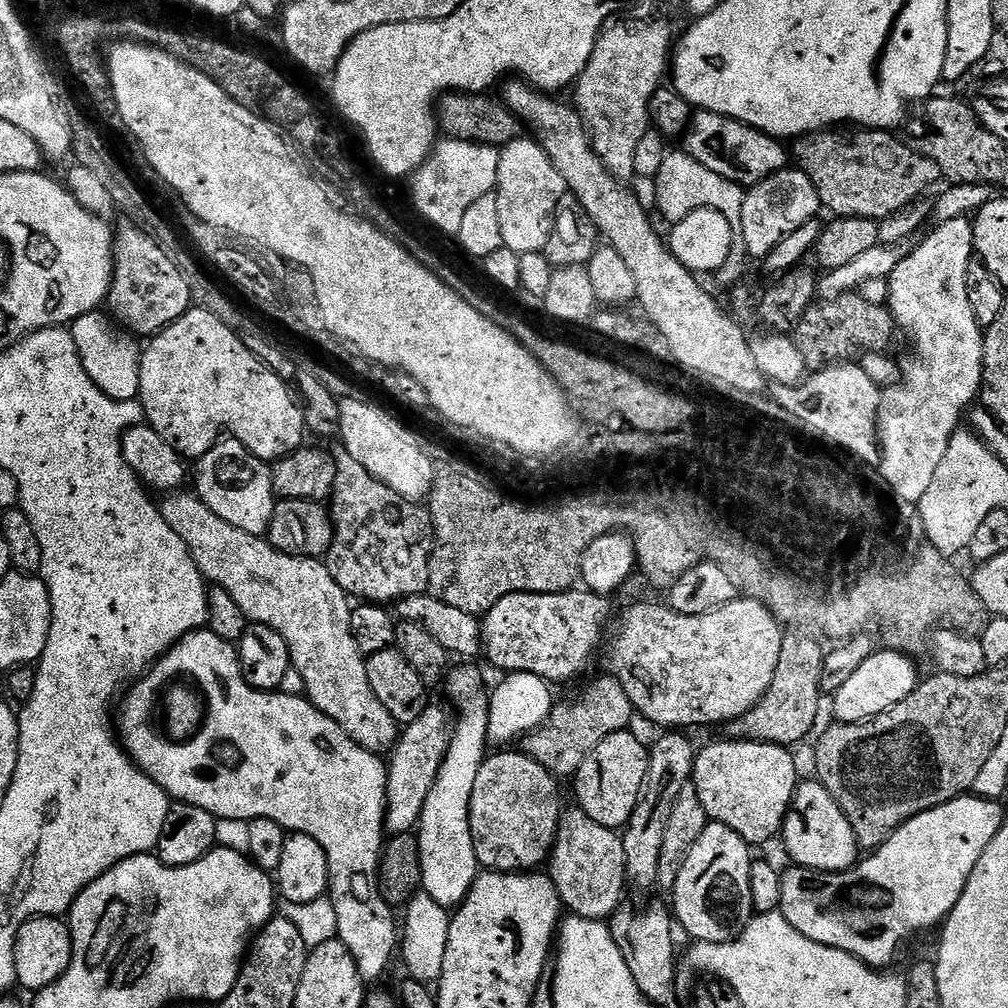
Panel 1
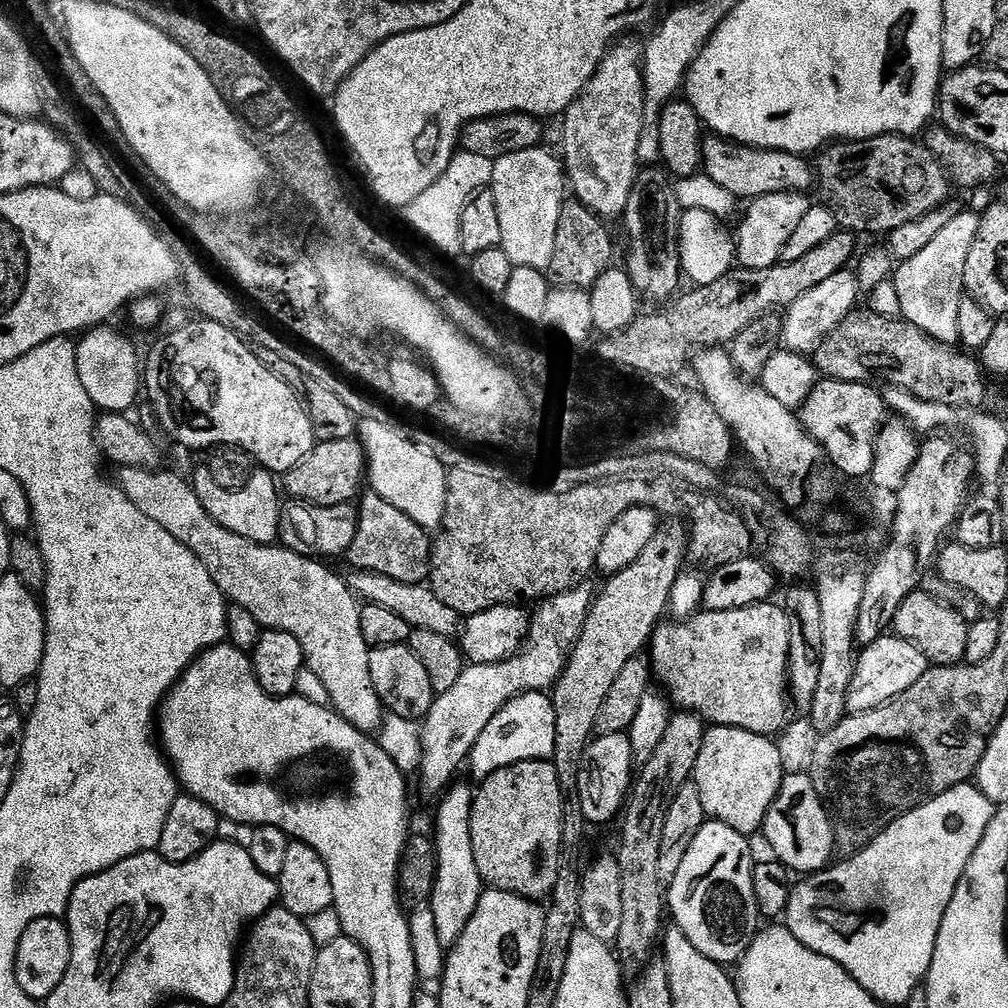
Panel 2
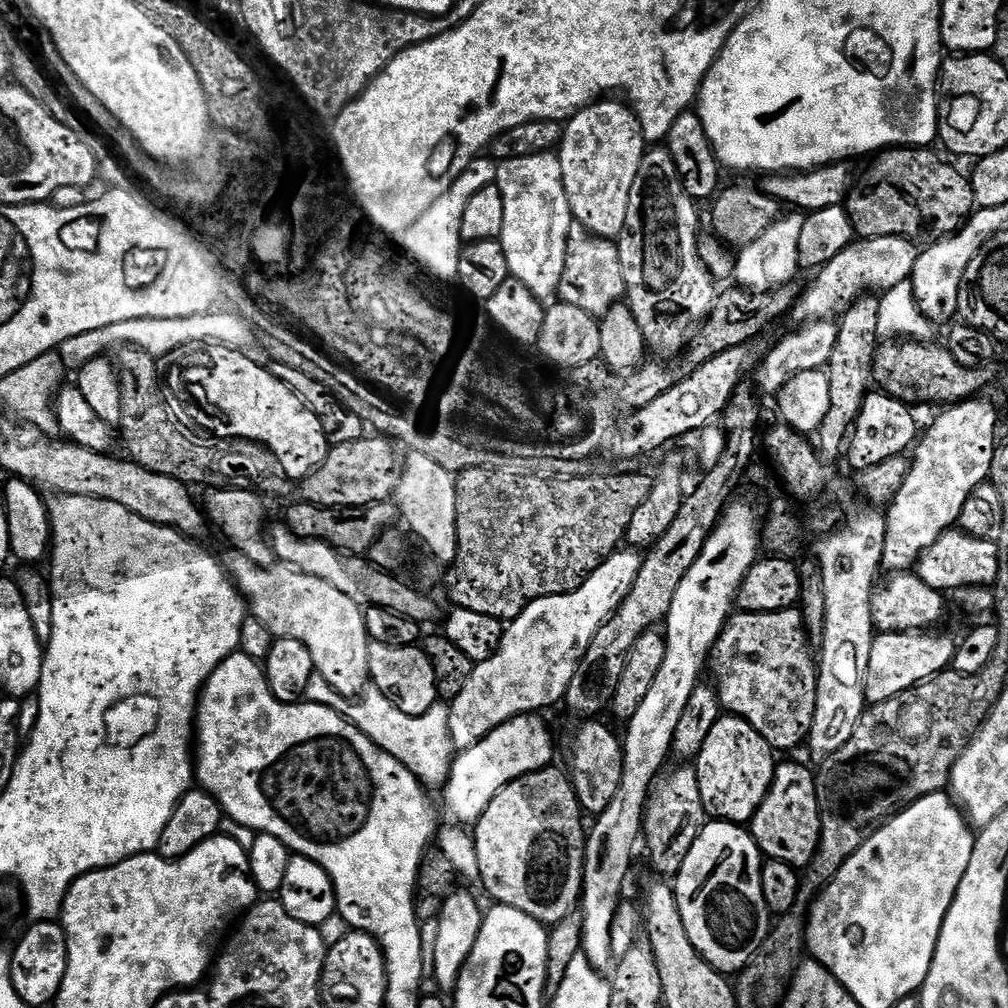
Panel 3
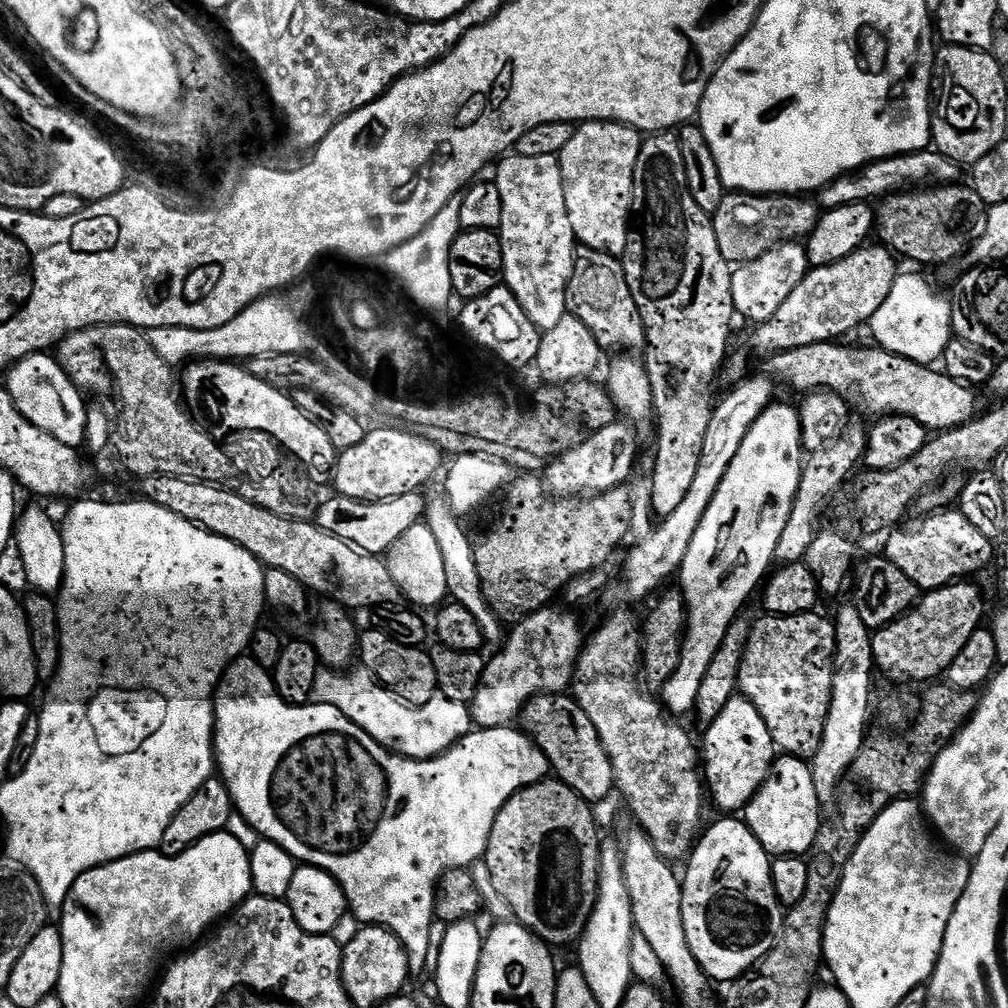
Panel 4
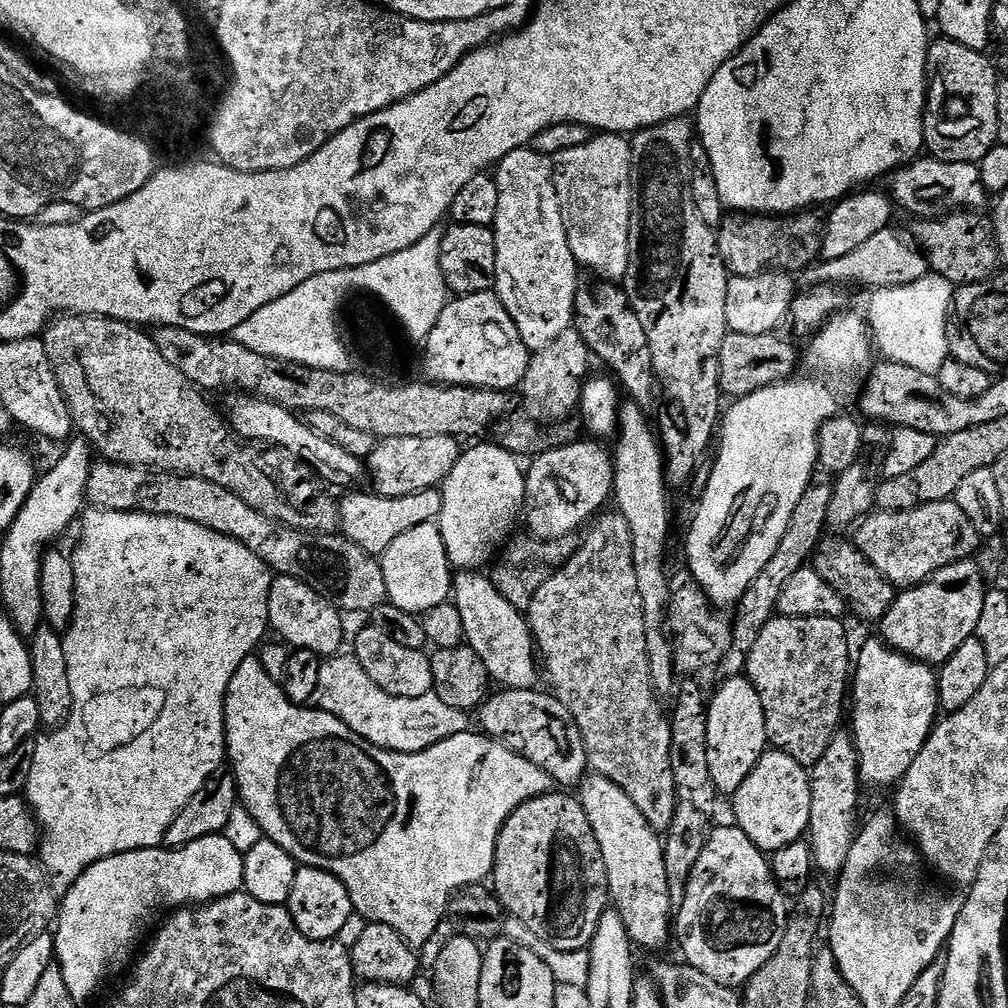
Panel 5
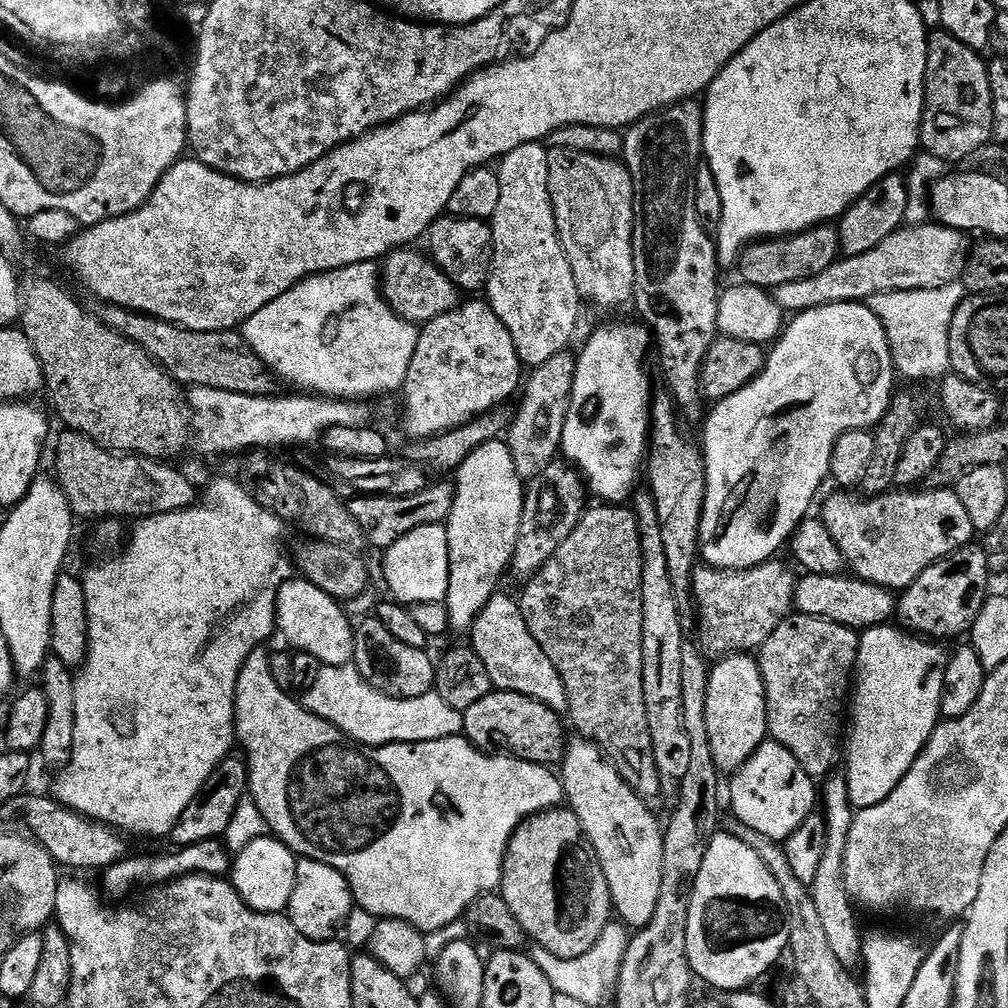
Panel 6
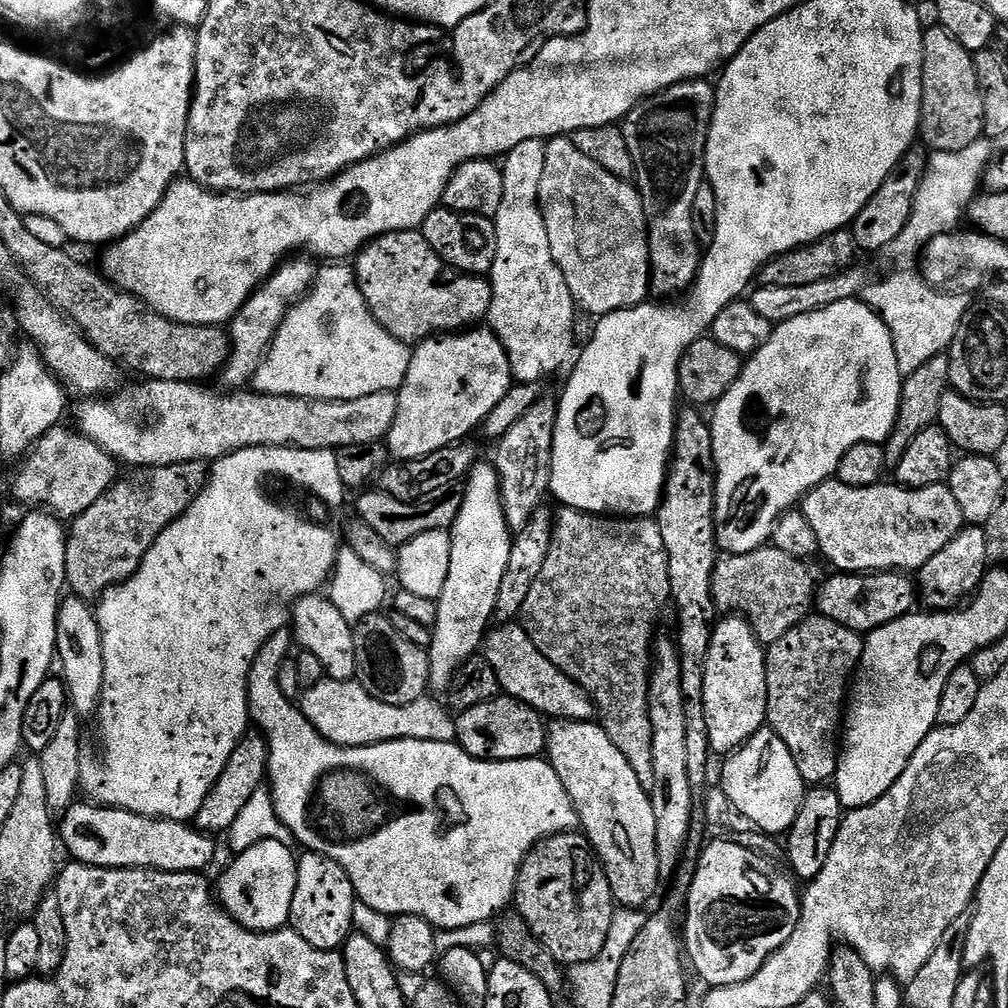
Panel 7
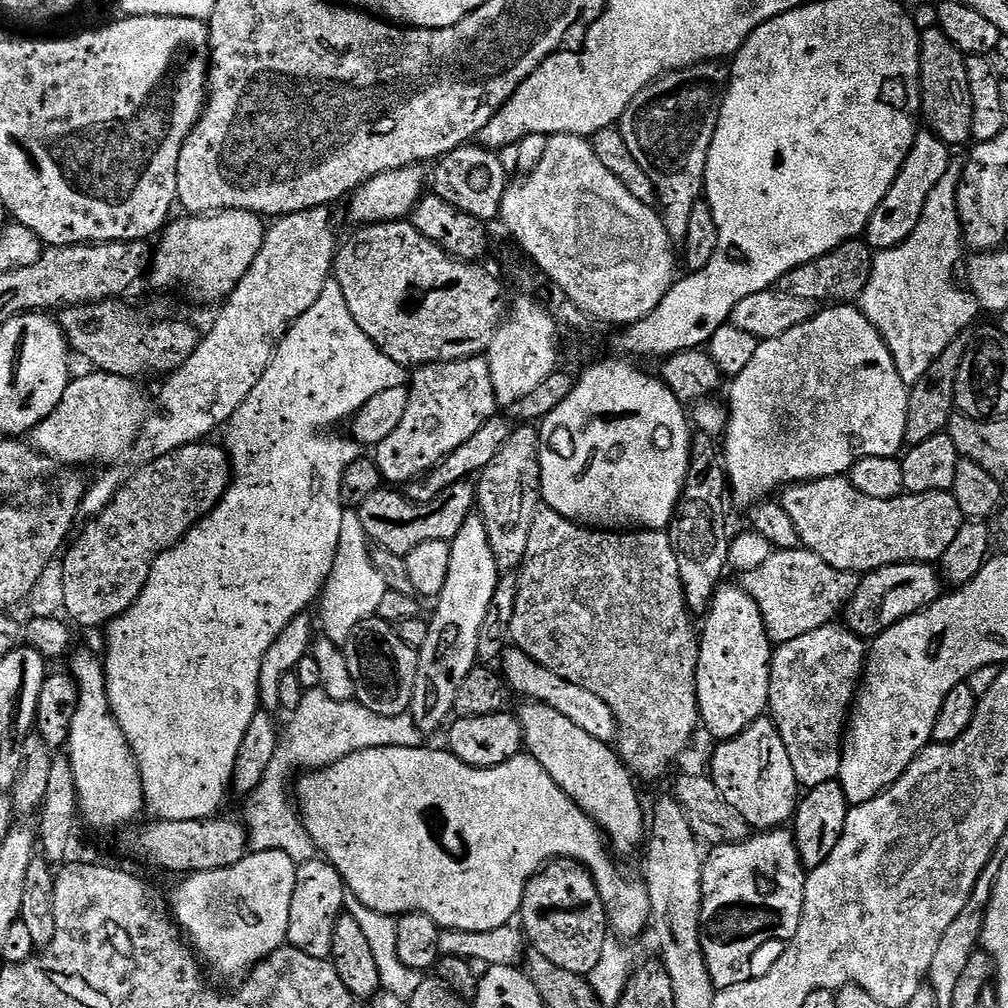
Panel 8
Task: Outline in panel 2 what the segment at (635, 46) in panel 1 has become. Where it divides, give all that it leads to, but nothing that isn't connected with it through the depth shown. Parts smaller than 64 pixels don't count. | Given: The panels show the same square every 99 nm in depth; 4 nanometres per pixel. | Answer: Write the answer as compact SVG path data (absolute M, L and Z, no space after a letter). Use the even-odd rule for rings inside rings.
M617 43L615 47L609 51L604 57L600 68L590 78L588 85L580 90L580 97L577 98L572 105L562 113L562 121L564 120L564 156L562 155L562 163L567 169L566 180L574 191L575 199L585 204L590 211L601 218L609 218L608 216L623 217L626 206L630 202L630 194L634 190L634 182L638 173L641 171L642 165L638 158L638 142L642 138L642 130L644 129L644 70L642 67L642 59L640 60L640 52L632 44Z

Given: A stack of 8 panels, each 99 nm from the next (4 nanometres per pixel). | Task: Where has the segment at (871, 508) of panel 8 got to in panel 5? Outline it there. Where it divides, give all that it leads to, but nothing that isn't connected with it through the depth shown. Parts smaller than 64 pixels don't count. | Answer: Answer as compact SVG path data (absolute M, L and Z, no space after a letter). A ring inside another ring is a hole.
M951 499L930 502L926 506L918 506L914 510L905 512L873 511L872 515L855 529L854 543L860 553L897 589L907 590L932 579L933 574L938 570L942 570L954 562L975 557L981 548L982 537L974 530L970 518L966 518L966 514L962 514L955 499Z

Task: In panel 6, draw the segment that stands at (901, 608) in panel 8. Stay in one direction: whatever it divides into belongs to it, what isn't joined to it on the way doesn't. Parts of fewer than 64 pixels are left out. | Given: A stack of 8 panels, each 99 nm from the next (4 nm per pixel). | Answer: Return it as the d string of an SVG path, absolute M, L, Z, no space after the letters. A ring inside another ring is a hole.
M822 574L801 575L796 582L795 611L801 616L824 616L830 622L838 622L847 628L863 630L878 628L893 619L898 603L891 591L869 580L861 580L852 574L823 576Z

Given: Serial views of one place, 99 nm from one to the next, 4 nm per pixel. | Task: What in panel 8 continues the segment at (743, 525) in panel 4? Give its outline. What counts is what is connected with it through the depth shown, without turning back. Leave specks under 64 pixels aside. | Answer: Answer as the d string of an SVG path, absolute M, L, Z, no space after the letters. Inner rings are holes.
M852 304L825 307L817 311L814 318L802 322L802 326L794 326L794 330L786 330L786 334L778 334L778 338L761 340L746 370L742 370L742 374L734 377L731 384L732 389L728 392L728 400L726 399L728 427L722 433L722 455L724 470L728 474L731 499L735 503L737 500L744 510L751 509L752 505L759 501L769 499L776 487L779 489L781 486L795 486L809 480L848 474L851 473L853 464L857 464L864 456L866 458L899 457L905 447L906 418L909 416L909 385L906 385L898 374L894 366L894 358L882 334L878 334L876 327L864 317L859 307Z

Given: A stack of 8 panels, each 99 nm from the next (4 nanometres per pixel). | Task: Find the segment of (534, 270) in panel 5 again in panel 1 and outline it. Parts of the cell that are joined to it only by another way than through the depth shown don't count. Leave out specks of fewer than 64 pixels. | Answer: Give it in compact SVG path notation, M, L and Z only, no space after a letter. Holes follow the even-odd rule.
M521 138L504 145L498 158L494 195L498 202L504 247L515 252L517 257L543 253L550 238L554 210L566 195L562 174L554 170L554 162L550 162L544 147L531 138Z

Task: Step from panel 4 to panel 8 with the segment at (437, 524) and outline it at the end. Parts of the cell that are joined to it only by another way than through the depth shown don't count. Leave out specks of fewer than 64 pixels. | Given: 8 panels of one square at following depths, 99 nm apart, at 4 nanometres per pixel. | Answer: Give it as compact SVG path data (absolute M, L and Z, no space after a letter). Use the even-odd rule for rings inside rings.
M515 646L505 647L504 654L498 661L498 668L505 684L515 695L517 692L518 695L524 696L520 698L525 701L537 700L546 706L554 706L554 710L558 710L558 714L570 718L570 722L575 722L581 730L586 730L586 734L598 738L598 742L606 742L610 745L617 743L620 731L618 722L614 718L614 710L610 710L610 706L606 706L606 702L602 702L602 698L598 698L598 694L590 694L590 690L586 690L586 686L574 686L574 682L566 682L566 678L558 678L558 674L554 674L554 670L534 662L534 658L530 658Z

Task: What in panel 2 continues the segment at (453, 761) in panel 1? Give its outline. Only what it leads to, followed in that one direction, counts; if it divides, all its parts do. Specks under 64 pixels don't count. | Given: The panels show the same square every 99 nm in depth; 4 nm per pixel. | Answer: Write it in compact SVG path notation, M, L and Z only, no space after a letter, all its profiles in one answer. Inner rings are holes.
M459 782L453 783L447 789L444 801L436 812L436 889L432 892L430 909L437 923L438 938L445 946L455 945L462 932L474 918L474 910L480 901L482 881L480 871L474 862L474 846L470 842L470 814L472 813L473 789Z

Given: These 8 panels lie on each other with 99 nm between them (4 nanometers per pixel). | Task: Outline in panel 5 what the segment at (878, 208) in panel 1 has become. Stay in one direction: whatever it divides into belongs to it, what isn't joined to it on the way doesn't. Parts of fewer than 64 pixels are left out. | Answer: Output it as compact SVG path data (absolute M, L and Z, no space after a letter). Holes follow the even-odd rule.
M976 210L951 212L939 220L917 219L911 235L921 252L928 258L928 267L935 275L946 278L953 286L977 284L989 280L998 271L996 265L996 233L991 219Z

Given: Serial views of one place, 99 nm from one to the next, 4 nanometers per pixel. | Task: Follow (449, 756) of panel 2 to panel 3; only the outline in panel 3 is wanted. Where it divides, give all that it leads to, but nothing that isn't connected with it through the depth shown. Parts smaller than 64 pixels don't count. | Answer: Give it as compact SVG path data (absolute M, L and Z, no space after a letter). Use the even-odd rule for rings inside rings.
M626 548L617 550L617 552L611 555L606 562L598 566L598 570L596 570L594 574L592 574L590 578L578 588L578 590L567 592L566 594L550 595L547 598L535 599L534 602L522 612L522 614L516 616L512 621L509 621L509 624L504 629L503 638L500 639L498 650L490 658L479 661L473 667L469 681L463 686L461 693L450 702L448 708L448 721L450 722L450 734L452 735L453 749L463 750L470 746L474 746L482 738L486 738L488 734L493 732L498 726L512 720L516 716L531 715L537 712L542 712L542 709L544 708L548 708L558 702L560 704L565 699L572 678L574 678L578 665L584 657L586 649L590 646L592 638L594 638L601 625L603 625L603 623L605 623L605 621L607 621L607 619L609 619L615 611L620 608L622 603L625 602L625 598L629 595L634 582L636 582L636 578L641 570L642 562L643 557L637 551Z

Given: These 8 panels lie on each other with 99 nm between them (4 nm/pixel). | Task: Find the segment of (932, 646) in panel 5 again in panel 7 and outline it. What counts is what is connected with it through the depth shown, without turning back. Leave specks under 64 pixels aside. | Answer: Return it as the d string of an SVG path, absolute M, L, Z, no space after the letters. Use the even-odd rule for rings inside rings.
M965 526L953 540L942 546L942 550L938 550L938 554L934 554L934 558L930 558L930 562L926 562L926 566L918 570L919 599L923 603L925 600L928 603L925 605L932 610L955 609L963 605L980 587L989 568L986 534L983 527Z

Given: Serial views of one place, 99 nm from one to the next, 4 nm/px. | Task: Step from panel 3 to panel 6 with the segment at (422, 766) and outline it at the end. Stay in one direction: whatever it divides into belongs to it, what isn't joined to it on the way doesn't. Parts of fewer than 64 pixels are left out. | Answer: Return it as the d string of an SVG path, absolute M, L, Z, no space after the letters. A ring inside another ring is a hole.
M355 663L341 668L321 667L318 682L308 692L303 693L302 703L306 711L333 724L339 732L345 732L349 740L360 746L380 748L384 744L417 744L418 742L434 742L438 738L458 736L464 730L464 714L449 706L435 690L422 694L422 698L406 698L399 700L393 696L382 694L362 678Z

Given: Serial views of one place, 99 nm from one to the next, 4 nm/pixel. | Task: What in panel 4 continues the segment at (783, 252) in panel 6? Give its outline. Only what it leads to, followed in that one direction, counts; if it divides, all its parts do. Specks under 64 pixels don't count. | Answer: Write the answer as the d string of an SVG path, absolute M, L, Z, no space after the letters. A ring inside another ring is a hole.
M729 191L722 198L722 206L718 206L718 210L711 213L711 218L714 238L718 238L718 250L722 250L722 258L727 264L739 266L762 258L762 254L774 250L780 244L807 241L821 215L817 201L800 194L757 196L751 192Z

